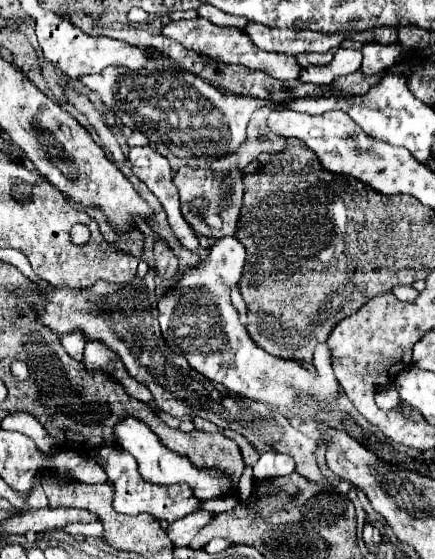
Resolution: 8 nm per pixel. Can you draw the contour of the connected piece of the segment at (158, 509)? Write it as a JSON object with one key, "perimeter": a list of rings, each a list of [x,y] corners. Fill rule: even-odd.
{"perimeter":[[[107,447],[107,453],[103,457],[99,457],[99,463],[103,465],[103,471],[109,477],[109,483],[115,489],[115,499],[113,499],[113,507],[117,513],[127,513],[127,515],[139,515],[139,513],[151,513],[155,515],[159,521],[167,521],[173,523],[197,509],[201,509],[205,499],[197,499],[191,491],[191,487],[187,485],[151,485],[147,481],[143,481],[141,473],[139,473],[139,465],[137,461],[125,453],[119,447]]]}

